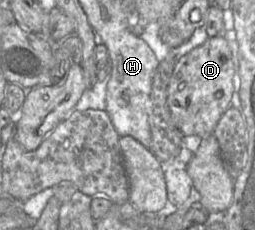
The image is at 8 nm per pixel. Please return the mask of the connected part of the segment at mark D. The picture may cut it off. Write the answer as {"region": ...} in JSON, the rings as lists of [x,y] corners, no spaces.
{"region":[[[226,37],[209,38],[178,60],[168,85],[167,103],[172,119],[184,136],[206,138],[231,106],[236,66]]]}

